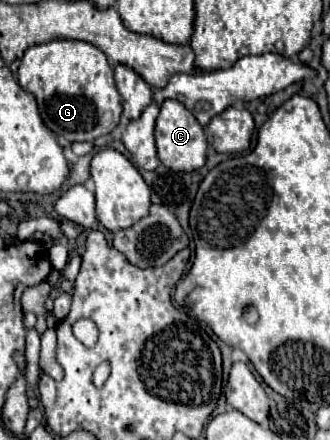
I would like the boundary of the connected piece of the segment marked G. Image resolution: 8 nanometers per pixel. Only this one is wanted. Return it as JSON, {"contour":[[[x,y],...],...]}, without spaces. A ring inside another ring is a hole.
{"contour":[[[51,40],[47,44],[35,44],[27,48],[25,56],[21,58],[21,66],[17,72],[17,80],[23,90],[31,92],[37,100],[39,114],[43,124],[57,136],[69,142],[89,142],[103,134],[109,134],[117,124],[123,110],[123,100],[117,92],[113,68],[109,66],[105,54],[83,40]]]}

